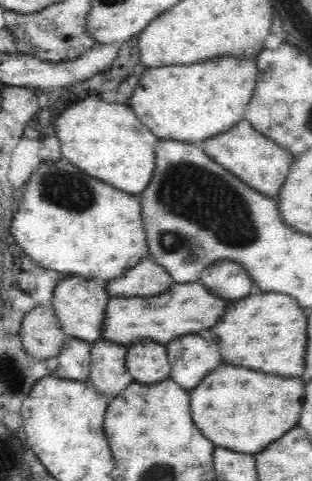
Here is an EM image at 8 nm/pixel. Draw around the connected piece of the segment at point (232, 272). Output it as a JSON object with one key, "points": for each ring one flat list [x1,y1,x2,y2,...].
{"points":[[218,260,207,267,199,281,215,296,221,299,243,299,251,293,252,279,239,264,229,260]]}

